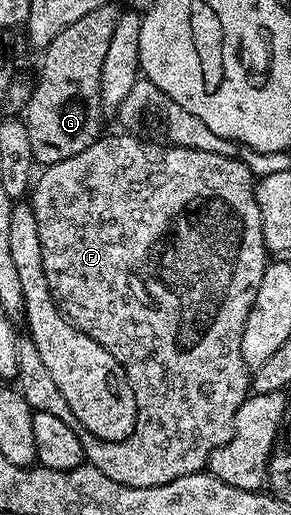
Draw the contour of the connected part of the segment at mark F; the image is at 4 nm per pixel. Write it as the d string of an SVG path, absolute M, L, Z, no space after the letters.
M105 134L73 158L46 165L36 177L29 194L29 203L39 223L40 245L43 247L43 270L49 292L61 313L87 338L95 338L123 366L137 399L137 418L133 432L126 440L100 440L83 428L71 410L61 406L59 418L75 430L83 445L86 463L97 468L107 478L132 488L150 488L175 482L175 478L202 471L209 456L233 437L239 406L251 392L251 369L243 362L243 326L247 326L249 307L259 294L265 265L269 256L262 232L262 215L256 200L256 181L245 160L224 158L203 150L191 150L177 145L159 146L125 134Z

